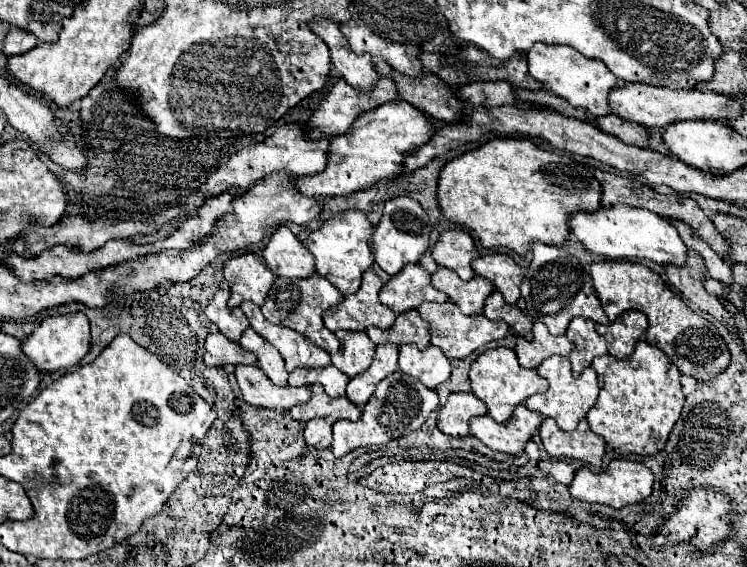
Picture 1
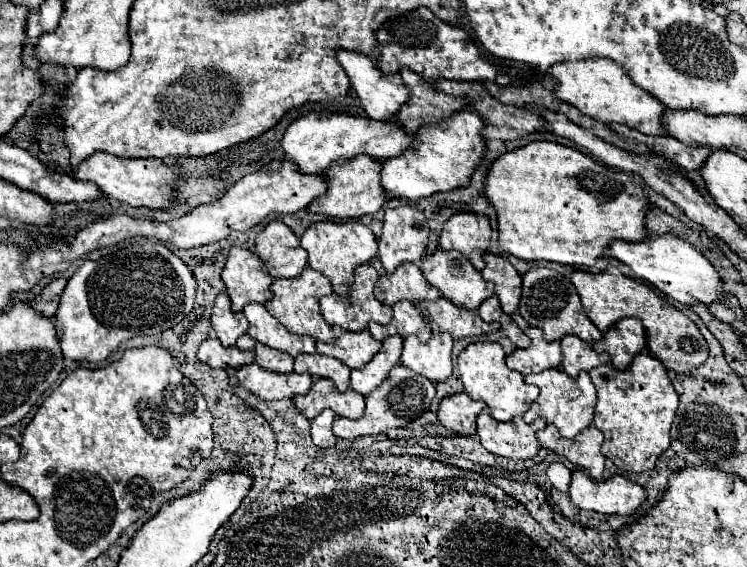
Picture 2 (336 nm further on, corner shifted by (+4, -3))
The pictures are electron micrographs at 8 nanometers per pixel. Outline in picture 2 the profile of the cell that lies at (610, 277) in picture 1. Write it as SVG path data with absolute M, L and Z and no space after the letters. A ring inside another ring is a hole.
M576 270L572 274L572 284L582 300L582 308L586 316L598 326L600 332L606 332L614 322L622 318L638 318L644 324L648 348L654 358L658 358L668 370L674 372L692 372L696 366L700 366L708 358L708 346L696 324L676 310L672 304L668 304L664 298L660 298L648 284L628 278L628 276L612 276L608 272L592 274Z

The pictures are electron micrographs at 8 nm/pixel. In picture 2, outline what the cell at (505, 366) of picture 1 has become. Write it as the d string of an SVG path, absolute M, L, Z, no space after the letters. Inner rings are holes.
M474 342L468 344L456 360L466 394L472 400L484 400L486 406L490 408L492 418L498 422L508 422L516 416L522 416L538 398L538 388L524 384L524 376L520 372L510 370L504 358L506 354L498 342Z

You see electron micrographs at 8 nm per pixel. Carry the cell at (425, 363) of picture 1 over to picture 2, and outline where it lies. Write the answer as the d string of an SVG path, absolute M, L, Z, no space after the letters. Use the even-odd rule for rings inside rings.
M446 332L432 334L428 342L420 342L414 336L404 338L404 352L402 352L402 364L424 378L436 382L442 382L450 378L452 374L452 336Z

